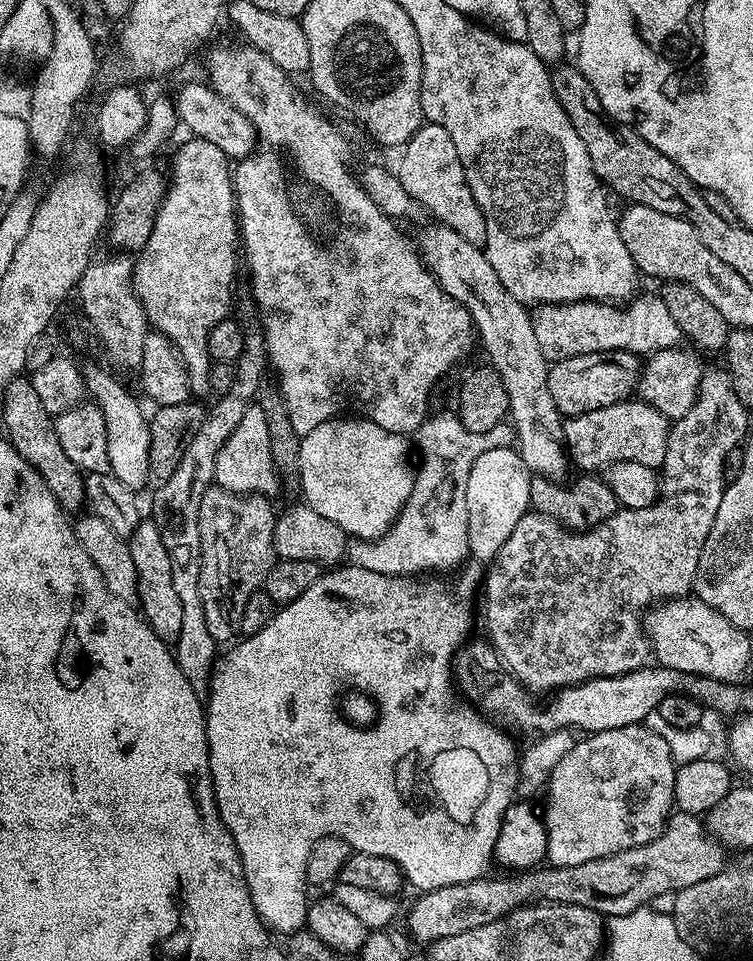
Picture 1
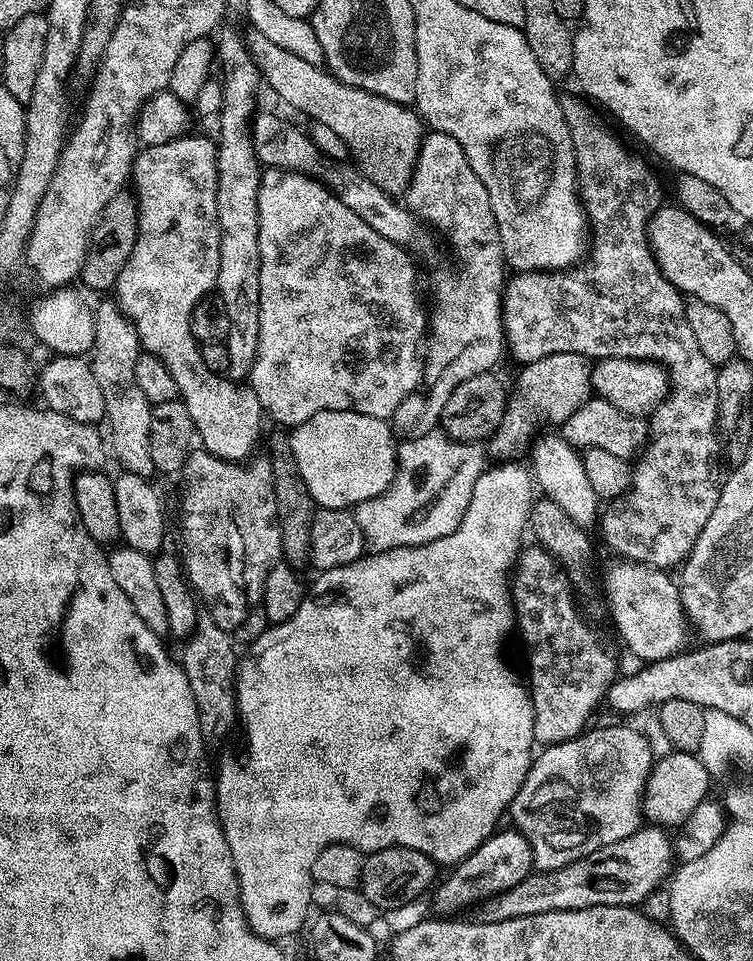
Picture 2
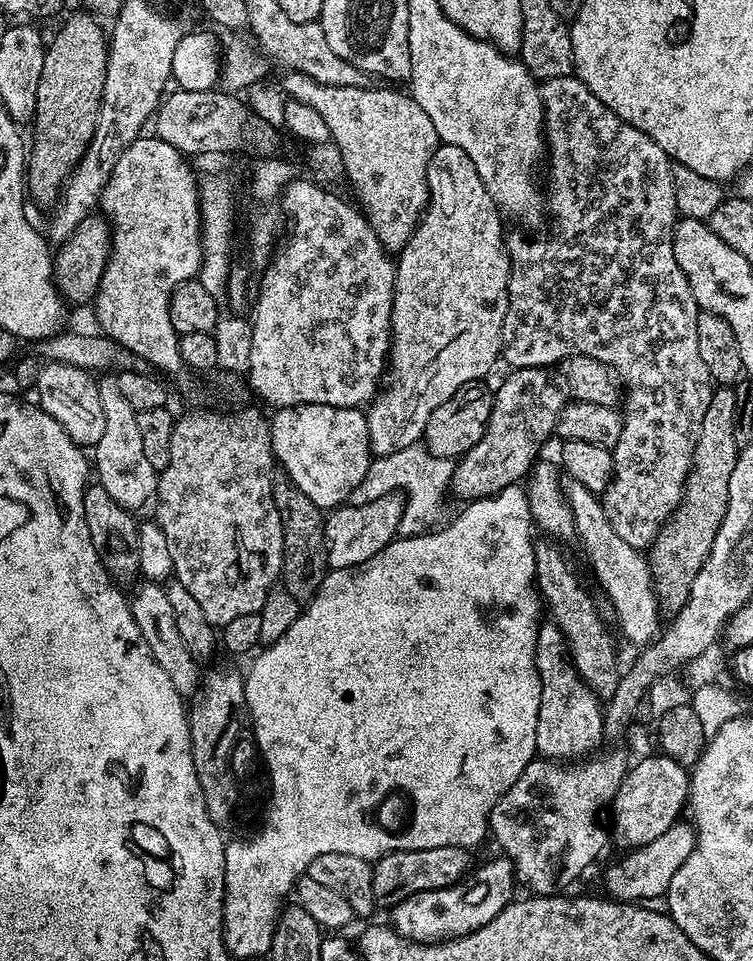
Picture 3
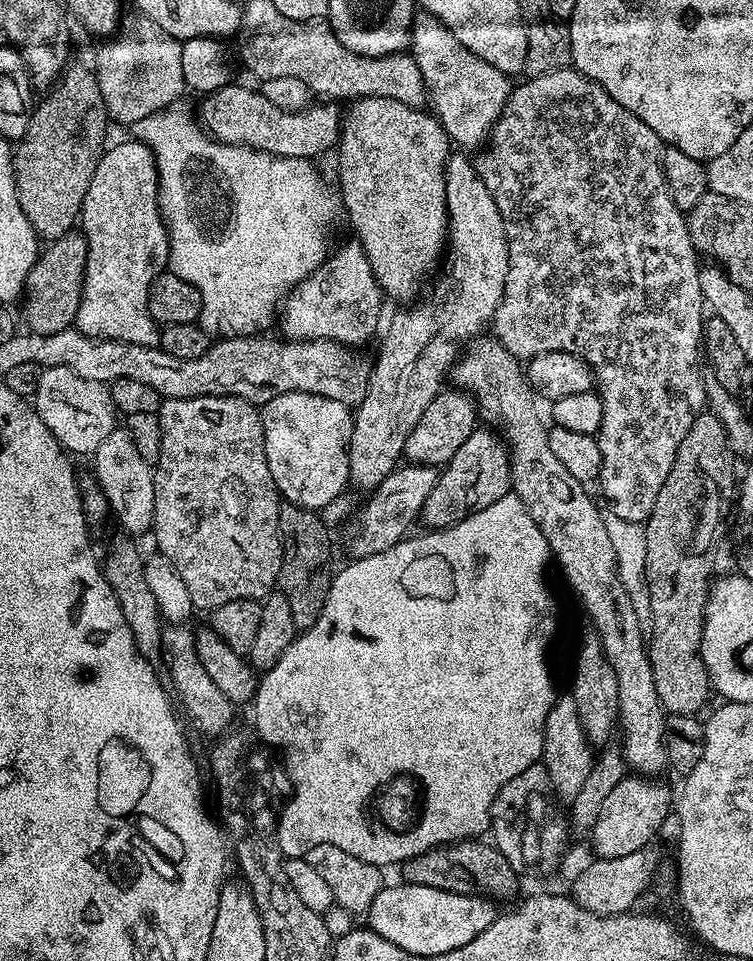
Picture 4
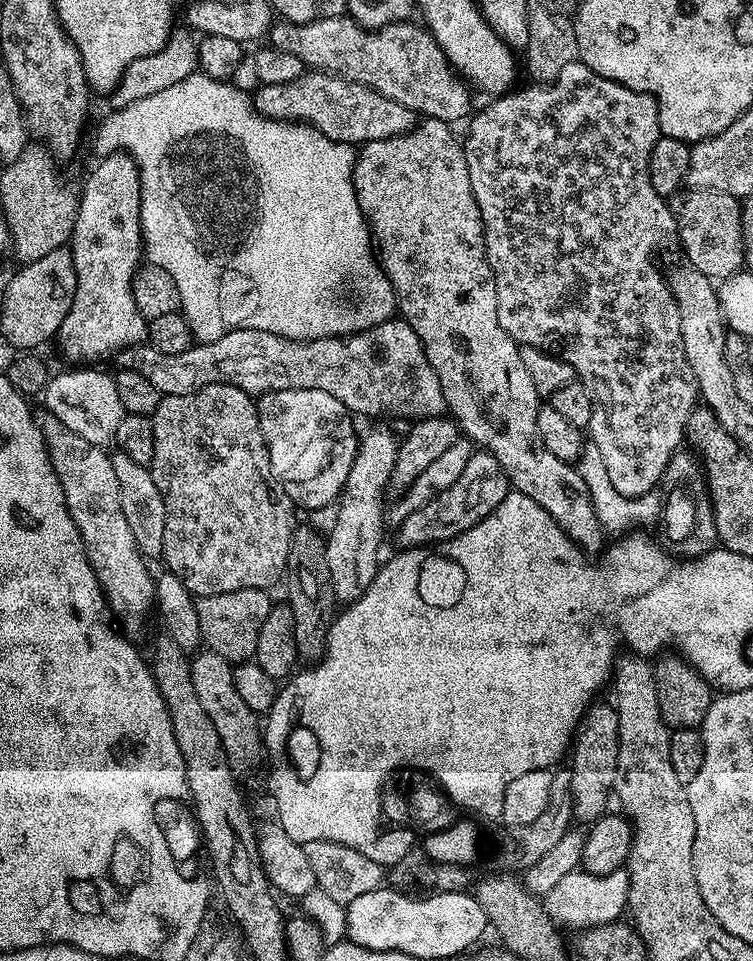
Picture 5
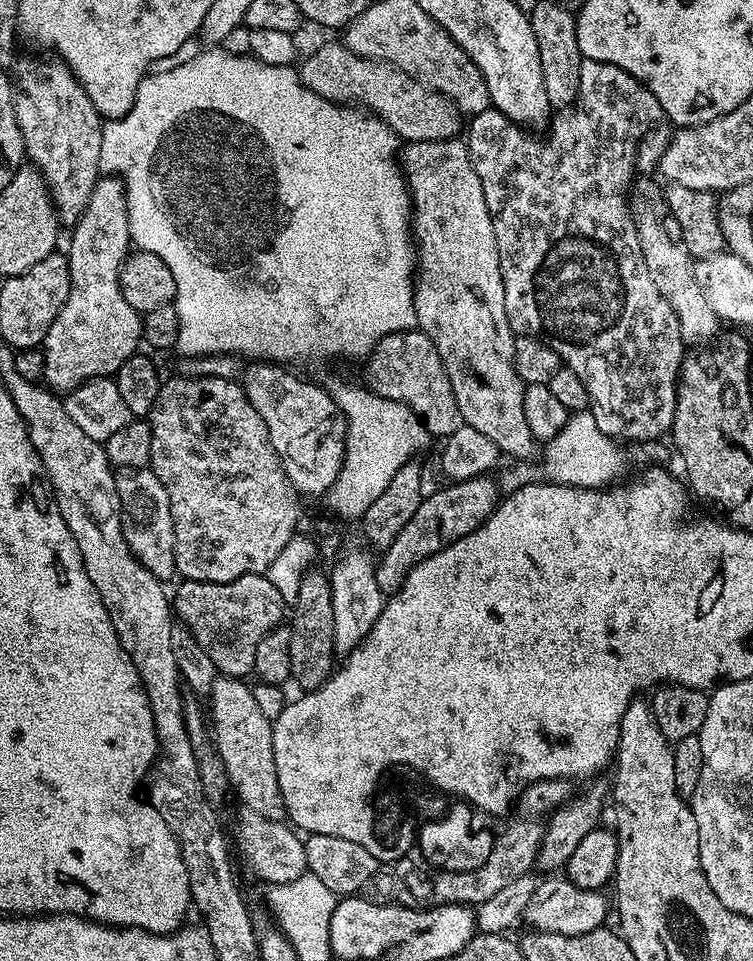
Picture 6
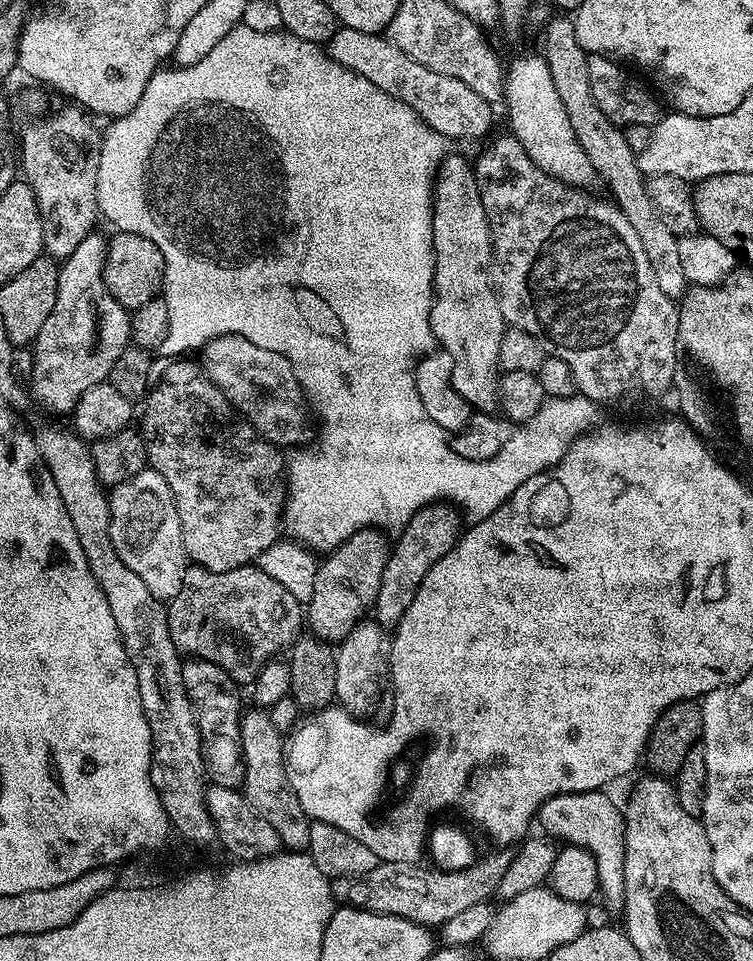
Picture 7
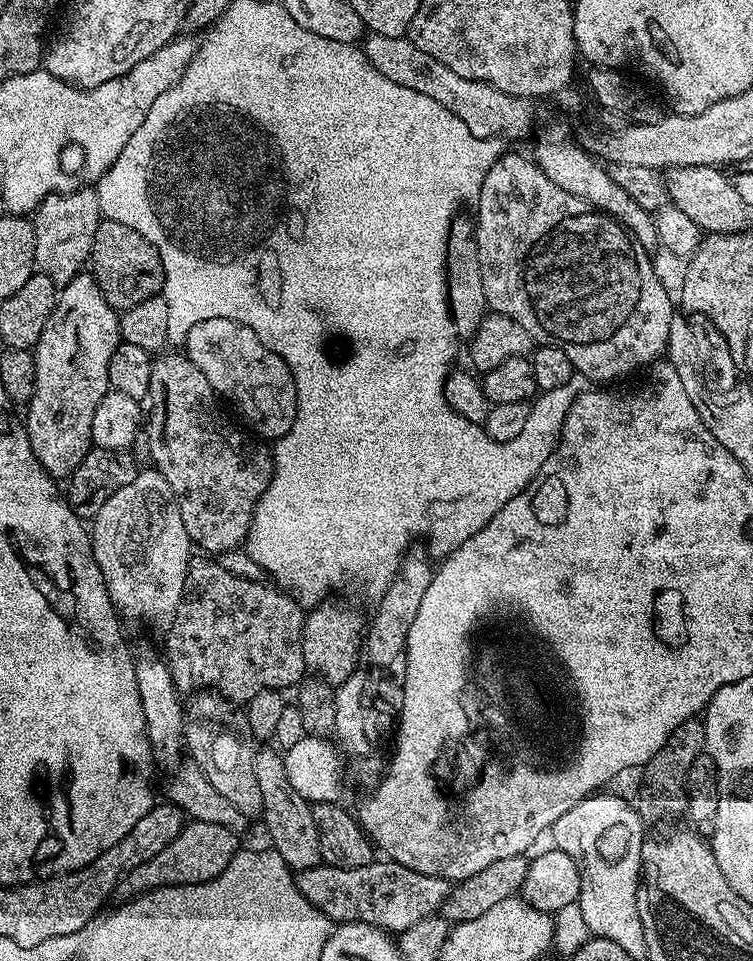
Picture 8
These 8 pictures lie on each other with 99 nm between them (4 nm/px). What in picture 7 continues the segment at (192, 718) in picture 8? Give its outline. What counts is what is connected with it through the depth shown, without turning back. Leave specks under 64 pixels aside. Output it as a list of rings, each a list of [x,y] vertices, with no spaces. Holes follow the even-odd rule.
[[[185,659],[182,663],[182,682],[198,722],[207,779],[218,786],[239,789],[244,782],[244,752],[240,749],[242,707],[235,696],[236,684],[223,667],[227,668],[215,660]]]

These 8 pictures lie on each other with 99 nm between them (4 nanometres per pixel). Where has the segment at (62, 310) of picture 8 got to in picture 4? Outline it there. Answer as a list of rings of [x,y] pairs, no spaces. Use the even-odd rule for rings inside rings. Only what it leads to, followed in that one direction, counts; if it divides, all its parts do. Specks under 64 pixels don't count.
[[[129,138],[113,148],[112,145],[105,147],[94,178],[90,178],[90,190],[86,190],[78,221],[89,245],[82,298],[74,325],[82,334],[101,336],[103,340],[129,340],[138,346],[159,345],[160,328],[148,309],[150,286],[168,268],[168,228],[160,214],[159,184],[156,156],[150,146]]]

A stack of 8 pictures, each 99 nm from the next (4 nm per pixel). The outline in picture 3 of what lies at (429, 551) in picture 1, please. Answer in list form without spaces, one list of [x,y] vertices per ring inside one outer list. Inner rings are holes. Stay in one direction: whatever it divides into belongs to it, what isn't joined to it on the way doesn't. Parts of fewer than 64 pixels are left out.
[[[420,444],[406,446],[406,450],[378,456],[366,470],[366,478],[354,486],[347,498],[349,504],[369,504],[389,492],[399,492],[404,497],[404,513],[400,519],[400,536],[422,536],[435,529],[445,519],[444,503],[450,500],[453,461],[438,458]],[[444,516],[444,517],[443,517]],[[441,519],[441,520],[440,520]],[[440,520],[440,521],[439,521]]]

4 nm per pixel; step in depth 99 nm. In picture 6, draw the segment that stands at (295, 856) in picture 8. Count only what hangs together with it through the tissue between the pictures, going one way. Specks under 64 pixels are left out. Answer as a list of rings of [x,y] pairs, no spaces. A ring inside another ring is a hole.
[[[217,675],[212,683],[210,701],[210,730],[214,735],[216,750],[226,766],[231,791],[236,792],[243,807],[262,814],[271,820],[285,819],[284,792],[278,782],[278,770],[274,766],[274,738],[272,721],[262,714],[258,702],[254,702],[251,687],[235,676]]]

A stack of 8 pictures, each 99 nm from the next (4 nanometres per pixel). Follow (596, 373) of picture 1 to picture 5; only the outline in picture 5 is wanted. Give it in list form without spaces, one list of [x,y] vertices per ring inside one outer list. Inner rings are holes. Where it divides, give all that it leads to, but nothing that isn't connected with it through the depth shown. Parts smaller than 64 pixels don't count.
[[[473,451],[470,462],[466,462],[466,470],[458,477],[458,482],[446,490],[435,493],[426,506],[414,510],[395,529],[396,540],[401,549],[423,548],[433,544],[441,544],[443,540],[454,538],[470,526],[482,522],[492,511],[508,497],[510,485],[508,475],[502,470],[499,462],[489,452]]]

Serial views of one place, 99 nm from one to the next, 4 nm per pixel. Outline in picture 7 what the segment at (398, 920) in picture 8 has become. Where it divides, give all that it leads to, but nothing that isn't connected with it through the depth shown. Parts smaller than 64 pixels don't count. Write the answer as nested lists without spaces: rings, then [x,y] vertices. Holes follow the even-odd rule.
[[[496,851],[500,852],[492,852],[485,860],[477,859],[471,868],[457,872],[439,871],[432,866],[420,868],[416,864],[380,862],[374,870],[370,870],[370,874],[333,879],[332,895],[344,906],[406,918],[415,924],[439,926],[462,914],[462,910],[467,910],[469,906],[478,906],[496,896],[496,887],[502,882],[502,874],[506,874],[513,858],[511,851]]]

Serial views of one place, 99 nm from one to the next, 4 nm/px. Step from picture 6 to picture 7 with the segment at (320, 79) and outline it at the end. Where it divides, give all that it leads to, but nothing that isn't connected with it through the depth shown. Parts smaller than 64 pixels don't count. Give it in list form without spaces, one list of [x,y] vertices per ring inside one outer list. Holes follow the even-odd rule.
[[[340,26],[337,27],[331,40],[327,41],[326,51],[334,62],[354,70],[354,74],[366,78],[366,82],[374,82],[374,86],[378,86],[378,90],[386,90],[386,94],[390,94],[406,106],[410,106],[419,114],[421,120],[430,125],[438,134],[449,137],[453,141],[460,140],[463,136],[485,135],[484,137],[487,137],[489,135],[487,132],[488,127],[492,124],[493,108],[489,101],[474,94],[474,90],[470,90],[470,86],[466,86],[464,82],[458,82],[458,78],[446,78],[446,74],[438,74],[434,70],[422,66],[422,62],[412,60],[410,54],[404,54],[402,50],[398,50],[398,46],[394,46],[392,41],[383,35]]]

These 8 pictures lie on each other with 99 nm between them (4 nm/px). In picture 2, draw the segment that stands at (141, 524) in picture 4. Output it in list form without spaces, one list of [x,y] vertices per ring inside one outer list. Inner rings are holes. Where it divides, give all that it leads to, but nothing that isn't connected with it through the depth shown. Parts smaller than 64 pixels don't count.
[[[104,298],[100,305],[95,305],[94,346],[90,353],[90,363],[94,370],[94,378],[98,378],[98,386],[102,386],[104,414],[106,425],[112,431],[110,436],[110,452],[116,455],[119,466],[125,472],[135,476],[151,477],[156,472],[154,462],[150,458],[150,418],[153,404],[138,390],[138,382],[134,379],[134,362],[138,362],[142,351],[140,339],[134,326],[120,312],[115,299]]]

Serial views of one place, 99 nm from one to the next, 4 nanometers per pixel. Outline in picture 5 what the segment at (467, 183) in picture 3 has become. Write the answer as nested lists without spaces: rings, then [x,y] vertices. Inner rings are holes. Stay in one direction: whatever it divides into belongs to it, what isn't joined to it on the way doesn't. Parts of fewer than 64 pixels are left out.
[[[372,428],[365,436],[363,433],[359,437],[356,457],[336,504],[338,522],[334,522],[334,530],[330,530],[326,538],[326,562],[330,566],[337,601],[357,600],[376,576],[382,560],[380,543],[384,540],[386,529],[384,491],[389,491],[392,482],[397,447],[397,437],[392,437],[388,428]]]

